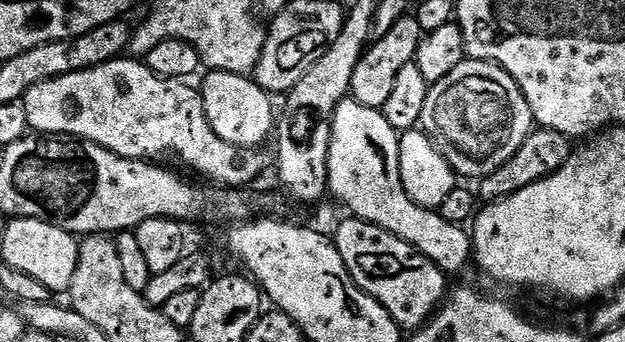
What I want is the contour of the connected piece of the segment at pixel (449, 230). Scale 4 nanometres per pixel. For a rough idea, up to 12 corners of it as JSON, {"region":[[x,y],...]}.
{"region":[[337,105],[329,192],[446,274],[471,264],[462,225],[403,190],[380,108]]}

